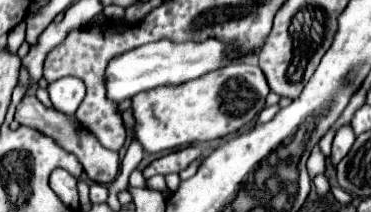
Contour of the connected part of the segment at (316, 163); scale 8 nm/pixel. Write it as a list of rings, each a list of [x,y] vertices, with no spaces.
[[[319,146],[313,148],[313,152],[311,152],[309,160],[307,160],[307,170],[309,170],[311,178],[325,172],[325,156],[323,156],[323,152],[319,150]]]

